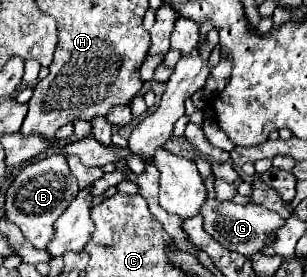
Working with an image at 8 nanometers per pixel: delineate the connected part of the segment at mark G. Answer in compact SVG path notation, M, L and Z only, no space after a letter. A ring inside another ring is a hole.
M207 199L207 203L201 207L201 215L205 221L205 229L209 231L209 235L219 241L223 247L227 247L229 251L237 251L245 257L251 257L255 253L261 253L267 245L267 237L271 237L273 241L277 239L277 229L281 225L285 225L285 219L275 213L269 211L265 207L259 205L237 205L233 201L217 201L217 199Z

